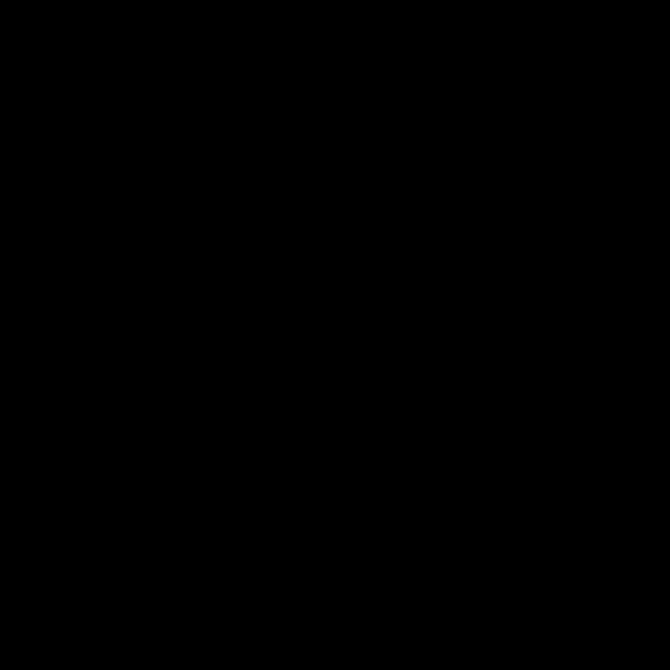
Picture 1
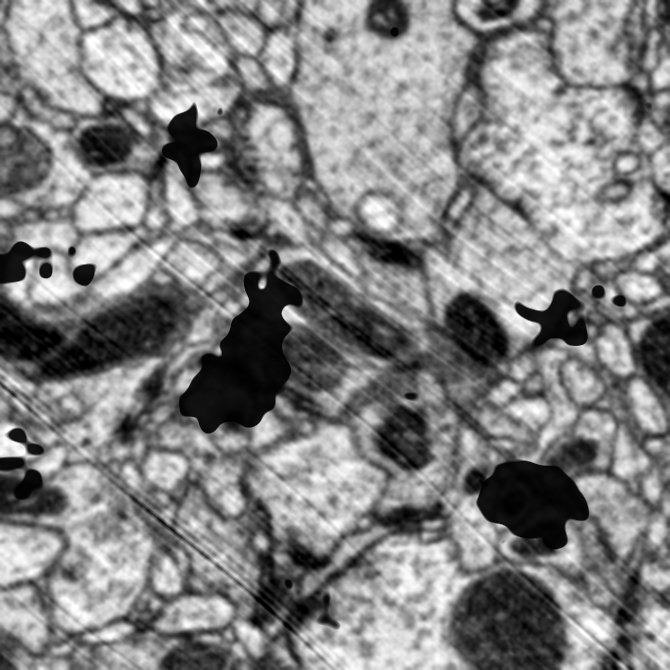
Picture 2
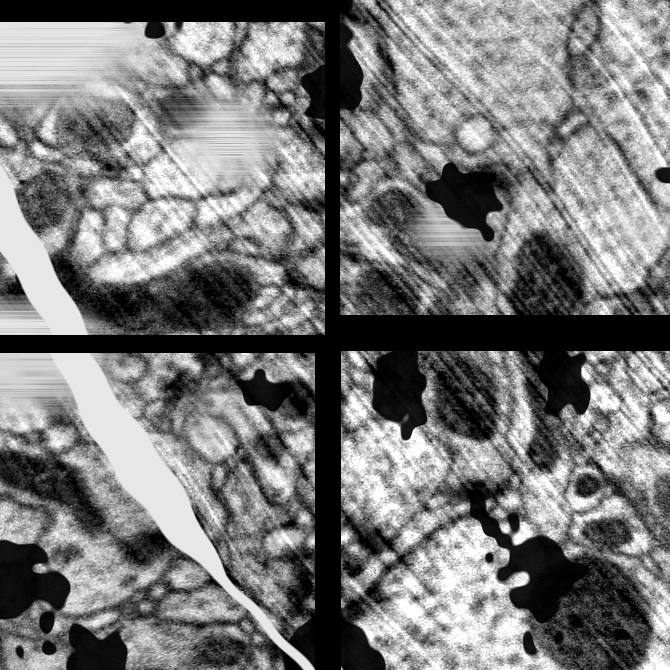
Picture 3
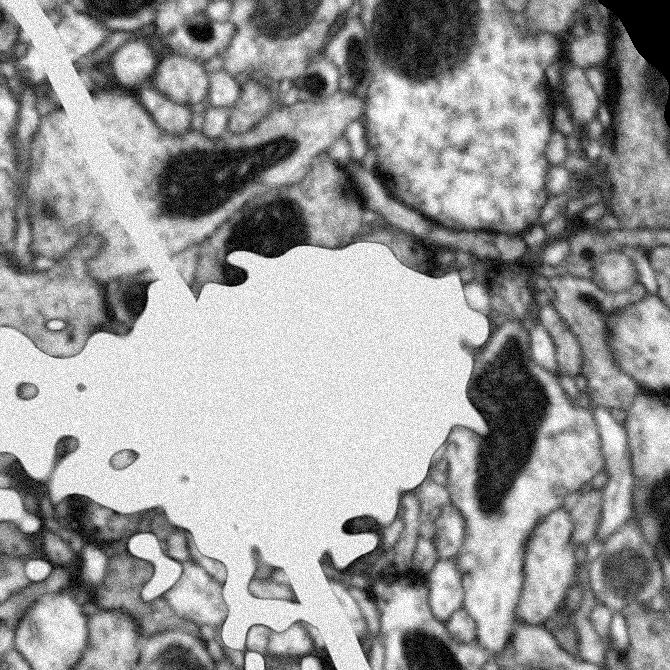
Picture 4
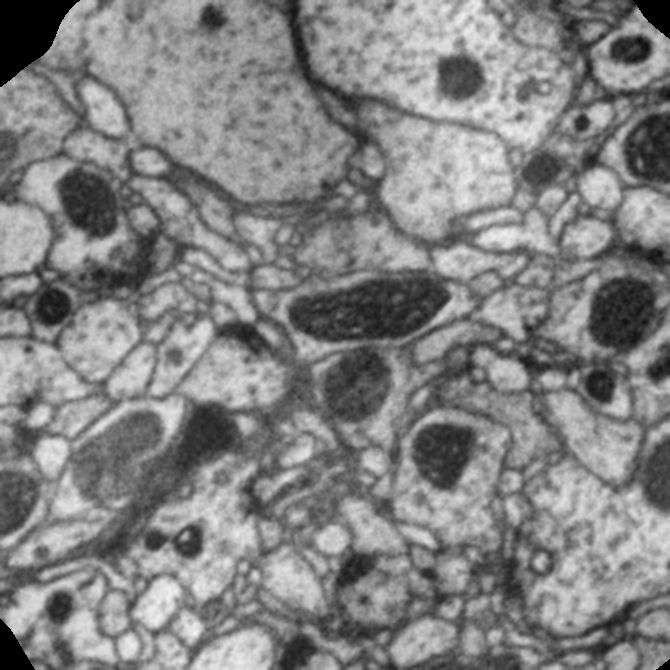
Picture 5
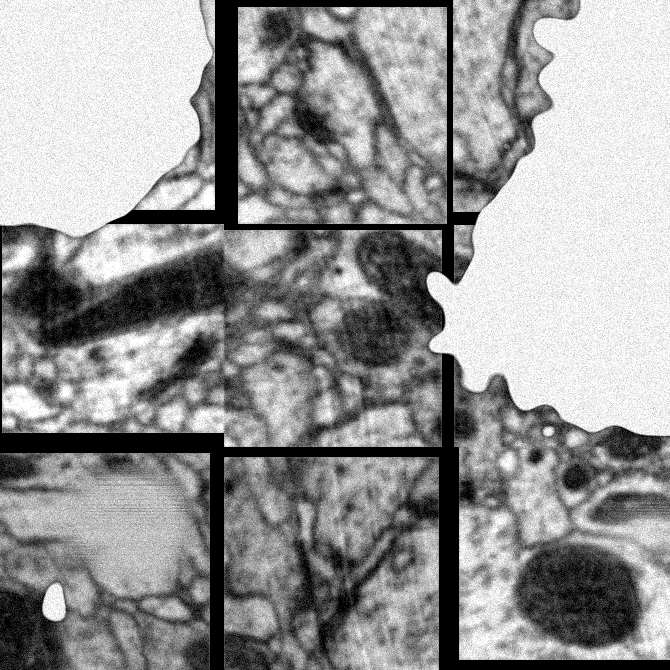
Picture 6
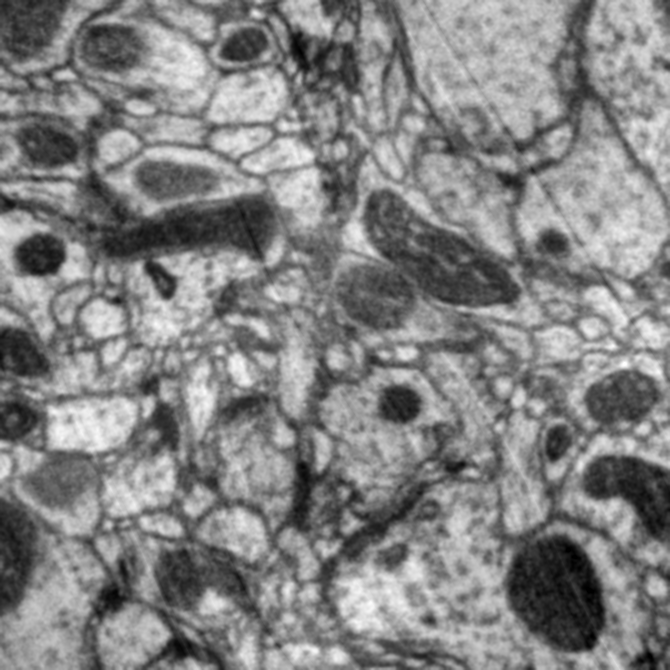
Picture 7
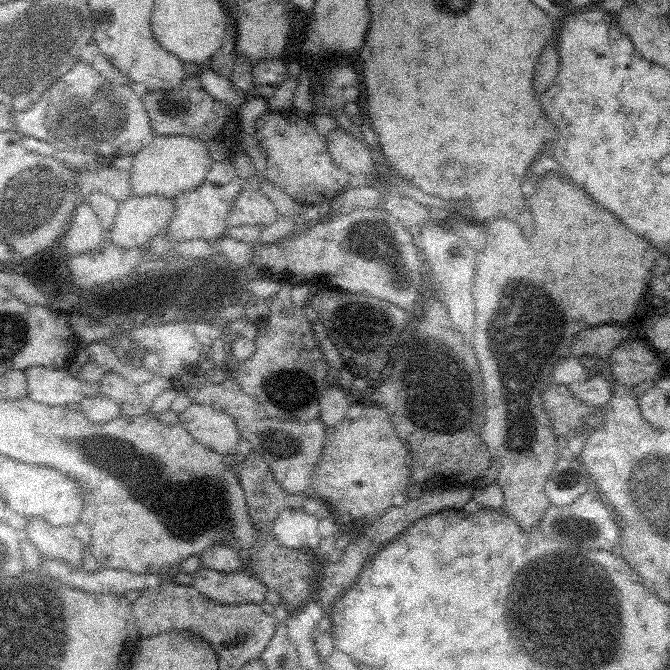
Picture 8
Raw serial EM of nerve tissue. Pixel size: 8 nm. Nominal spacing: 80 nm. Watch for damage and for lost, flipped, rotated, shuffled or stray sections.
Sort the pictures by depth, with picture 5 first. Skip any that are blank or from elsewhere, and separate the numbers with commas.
5, 7, 6, 2, 3, 8, 4

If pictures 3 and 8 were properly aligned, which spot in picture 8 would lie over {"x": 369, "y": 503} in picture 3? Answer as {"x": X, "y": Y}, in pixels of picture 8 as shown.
{"x": 349, "y": 497}

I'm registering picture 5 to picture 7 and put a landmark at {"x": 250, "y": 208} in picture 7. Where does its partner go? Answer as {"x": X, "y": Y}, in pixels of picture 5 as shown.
{"x": 194, "y": 422}

